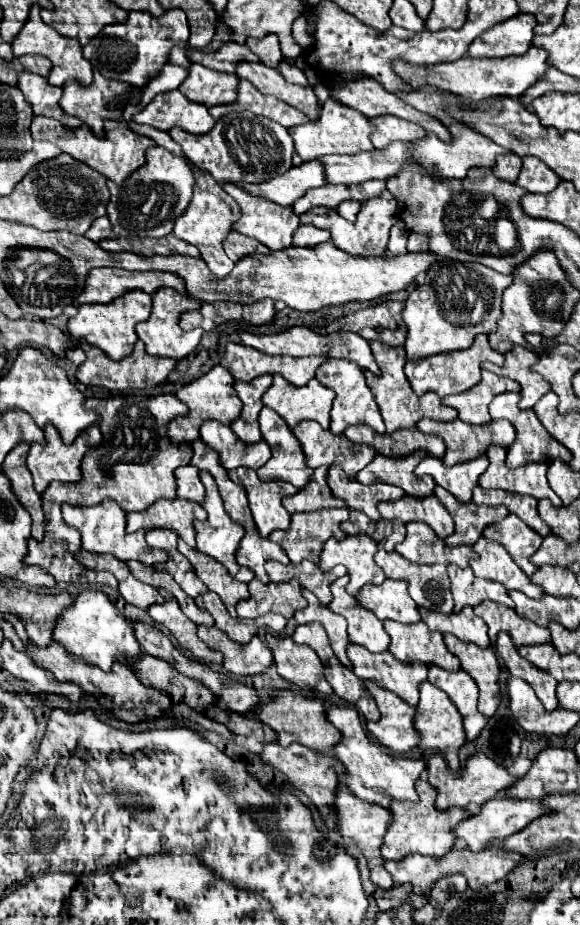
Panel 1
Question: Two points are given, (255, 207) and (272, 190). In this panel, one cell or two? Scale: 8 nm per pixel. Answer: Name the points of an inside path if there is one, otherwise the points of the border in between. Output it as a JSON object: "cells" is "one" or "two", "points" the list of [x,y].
{"cells":"two","points":[[236,184],[239,188],[253,196],[270,200],[284,207],[293,207]]}

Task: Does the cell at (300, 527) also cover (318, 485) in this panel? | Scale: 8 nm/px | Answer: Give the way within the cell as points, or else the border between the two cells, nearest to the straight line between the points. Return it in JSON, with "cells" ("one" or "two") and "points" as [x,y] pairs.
{"cells":"two","points":[[292,515],[296,513],[314,512],[315,510],[334,508],[340,505]]}

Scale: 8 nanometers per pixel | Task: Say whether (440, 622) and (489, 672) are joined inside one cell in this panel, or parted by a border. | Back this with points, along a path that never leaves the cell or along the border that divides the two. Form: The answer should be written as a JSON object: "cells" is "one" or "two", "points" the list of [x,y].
{"cells":"two","points":[[444,635],[453,635],[456,639],[462,640],[463,642],[472,642],[473,644],[476,644],[479,648],[487,649],[493,646]]}

